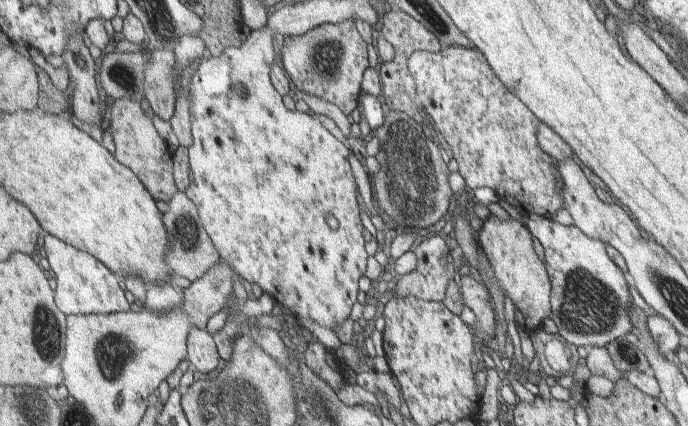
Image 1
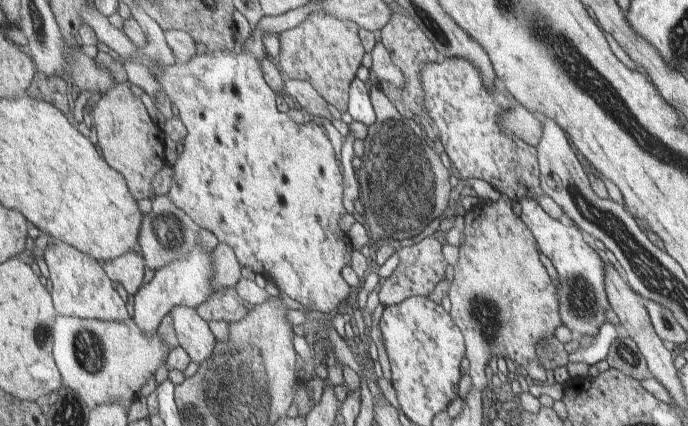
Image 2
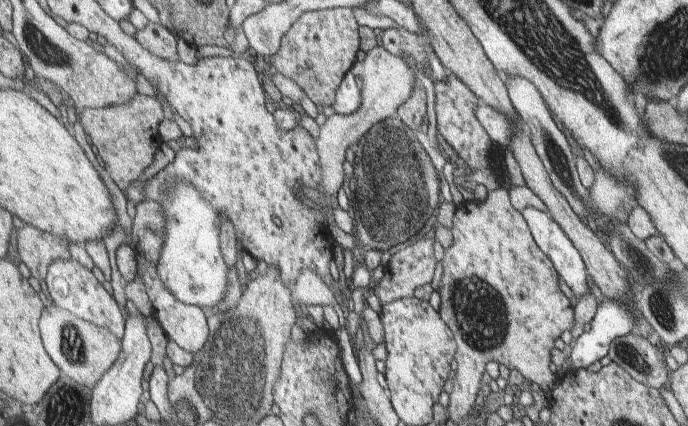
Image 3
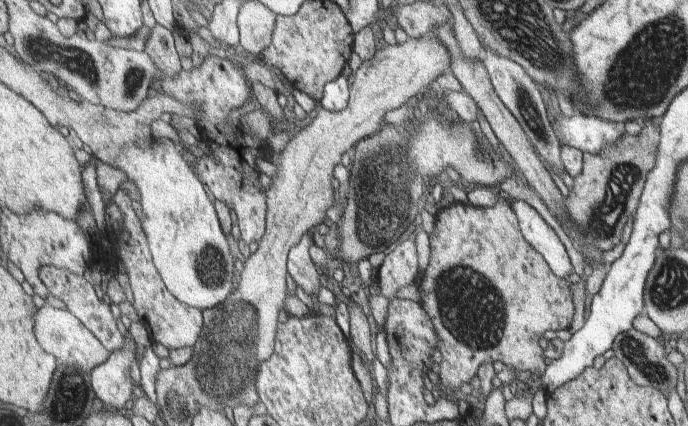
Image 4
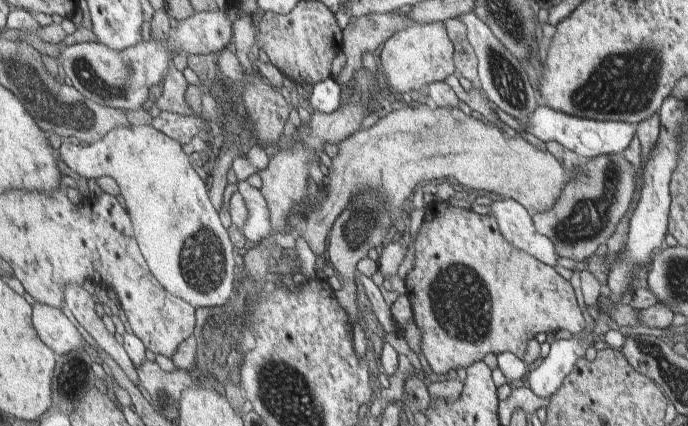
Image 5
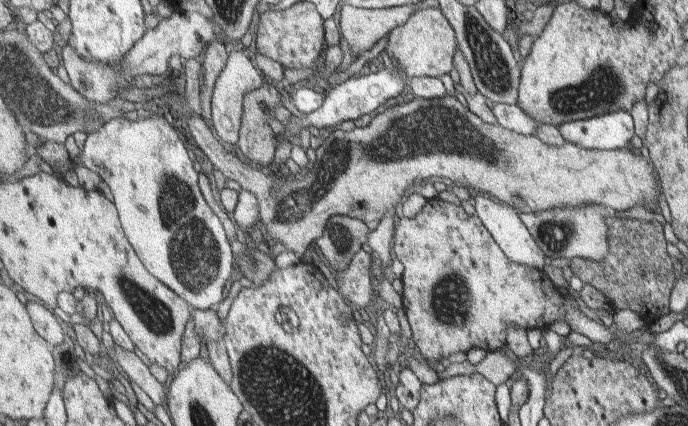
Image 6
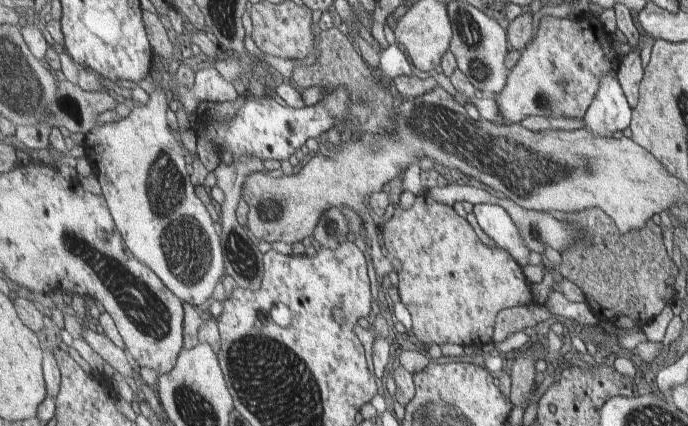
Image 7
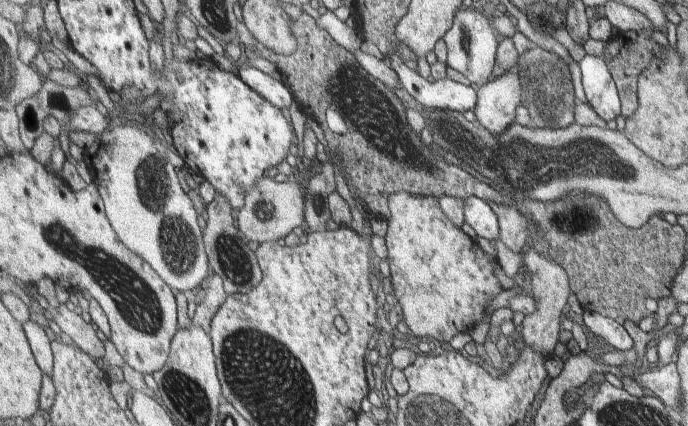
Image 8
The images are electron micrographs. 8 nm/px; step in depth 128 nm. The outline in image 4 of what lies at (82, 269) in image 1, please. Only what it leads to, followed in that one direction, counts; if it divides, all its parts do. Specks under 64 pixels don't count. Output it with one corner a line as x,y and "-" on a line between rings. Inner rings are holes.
51,266
44,271
43,278
52,294
60,299
79,320
85,323
85,326
105,344
105,348
108,348
109,352
117,352
125,346
125,335
121,334
121,330
117,326
117,319
109,308
110,303
105,303
97,296
98,291
83,278
83,275
75,274
75,272
65,268

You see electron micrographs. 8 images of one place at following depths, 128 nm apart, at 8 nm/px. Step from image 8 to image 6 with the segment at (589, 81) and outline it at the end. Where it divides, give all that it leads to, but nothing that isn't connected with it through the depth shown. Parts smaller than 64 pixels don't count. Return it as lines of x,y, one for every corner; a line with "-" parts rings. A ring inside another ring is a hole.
617,110
605,116
565,122
556,127
566,142
577,144
579,148
587,150
621,150
626,149
631,138
635,136
633,116
629,112

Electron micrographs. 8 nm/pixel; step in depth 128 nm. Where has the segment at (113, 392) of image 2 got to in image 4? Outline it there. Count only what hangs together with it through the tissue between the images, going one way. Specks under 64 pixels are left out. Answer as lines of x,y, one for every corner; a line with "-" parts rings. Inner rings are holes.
48,304
43,305
36,318
36,337
40,340
41,346
53,354
59,364
67,364
67,366
89,366
91,371
108,361
112,355
108,348
105,348
103,342
99,342
99,338
85,326
85,323
69,309
55,308

